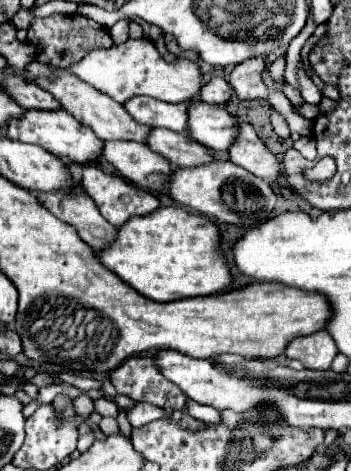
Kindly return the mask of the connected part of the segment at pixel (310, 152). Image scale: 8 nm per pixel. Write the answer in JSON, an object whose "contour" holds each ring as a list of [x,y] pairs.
{"contour":[[[300,137],[298,141],[294,141],[294,147],[310,161],[316,159],[316,139],[314,137]]]}

